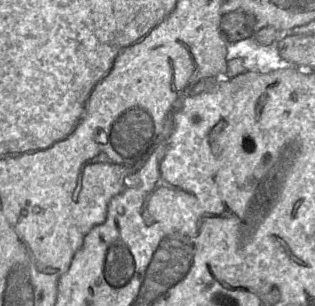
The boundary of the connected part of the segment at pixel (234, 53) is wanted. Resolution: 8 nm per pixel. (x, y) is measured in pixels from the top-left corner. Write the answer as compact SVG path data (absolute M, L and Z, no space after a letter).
M277 31L270 45L260 45L253 37L241 42L228 42L227 59L241 58L244 67L251 72L269 73L282 69L288 63L281 58L278 45L286 36L285 32Z

